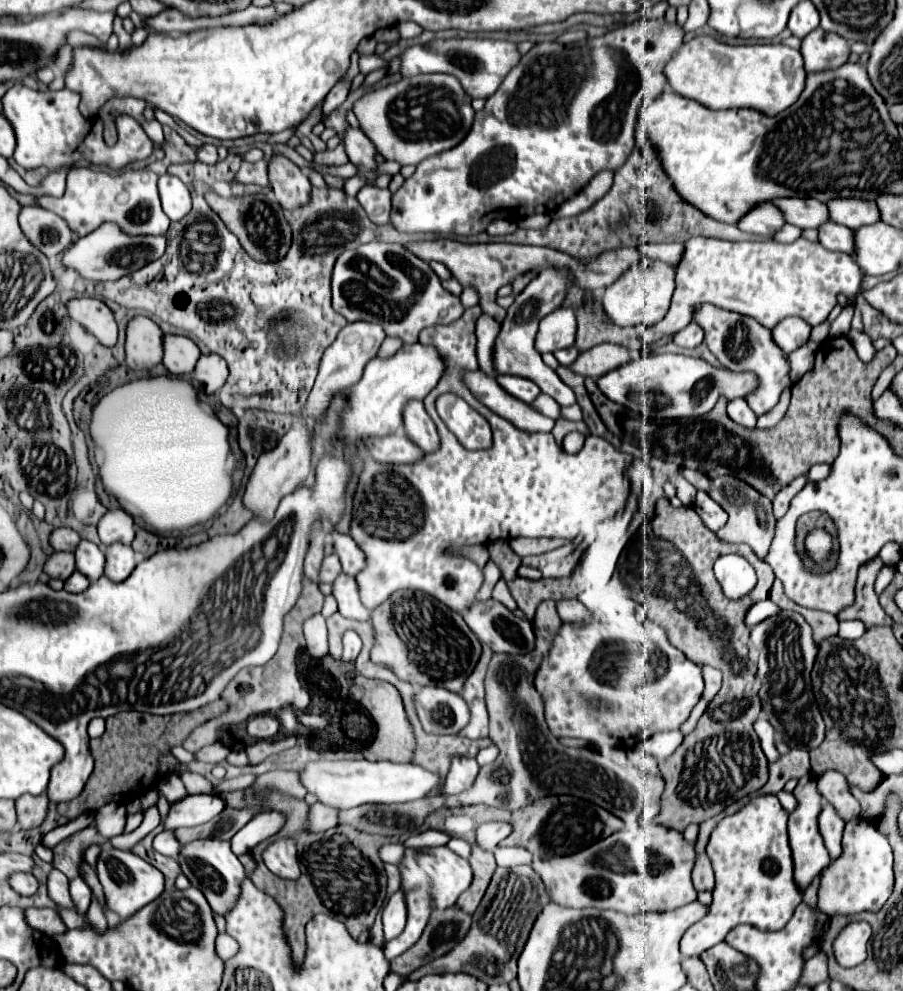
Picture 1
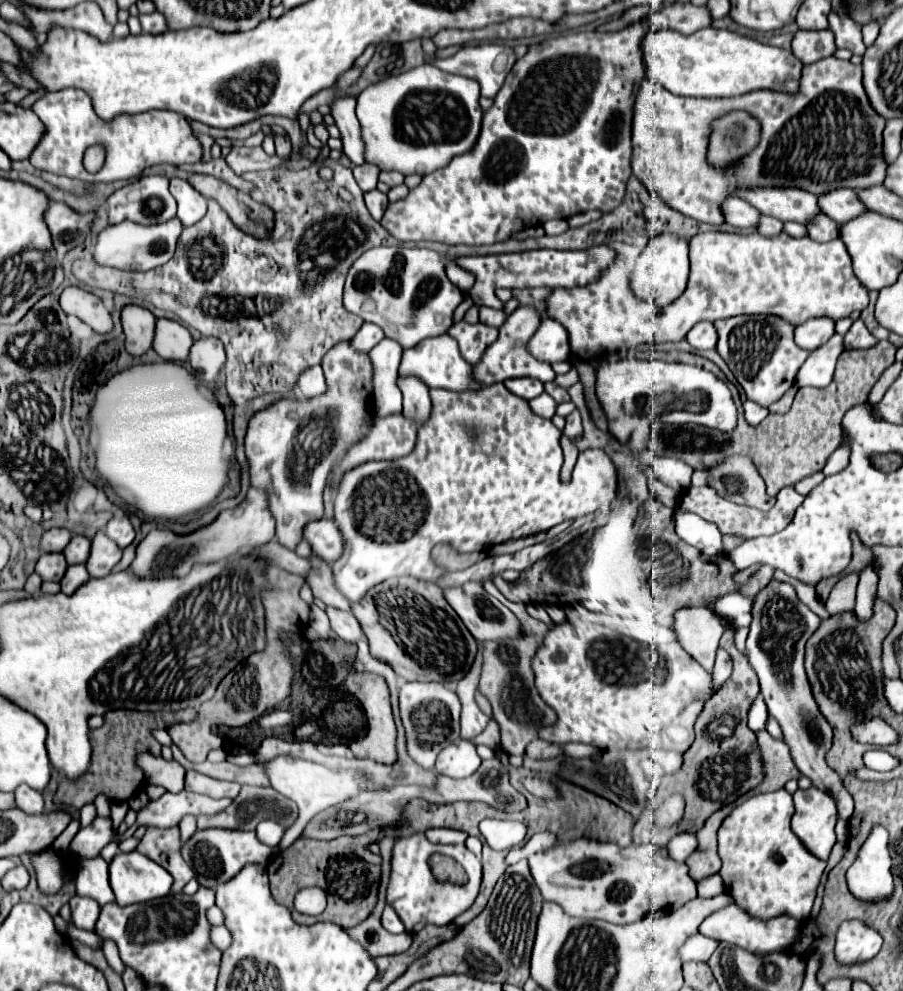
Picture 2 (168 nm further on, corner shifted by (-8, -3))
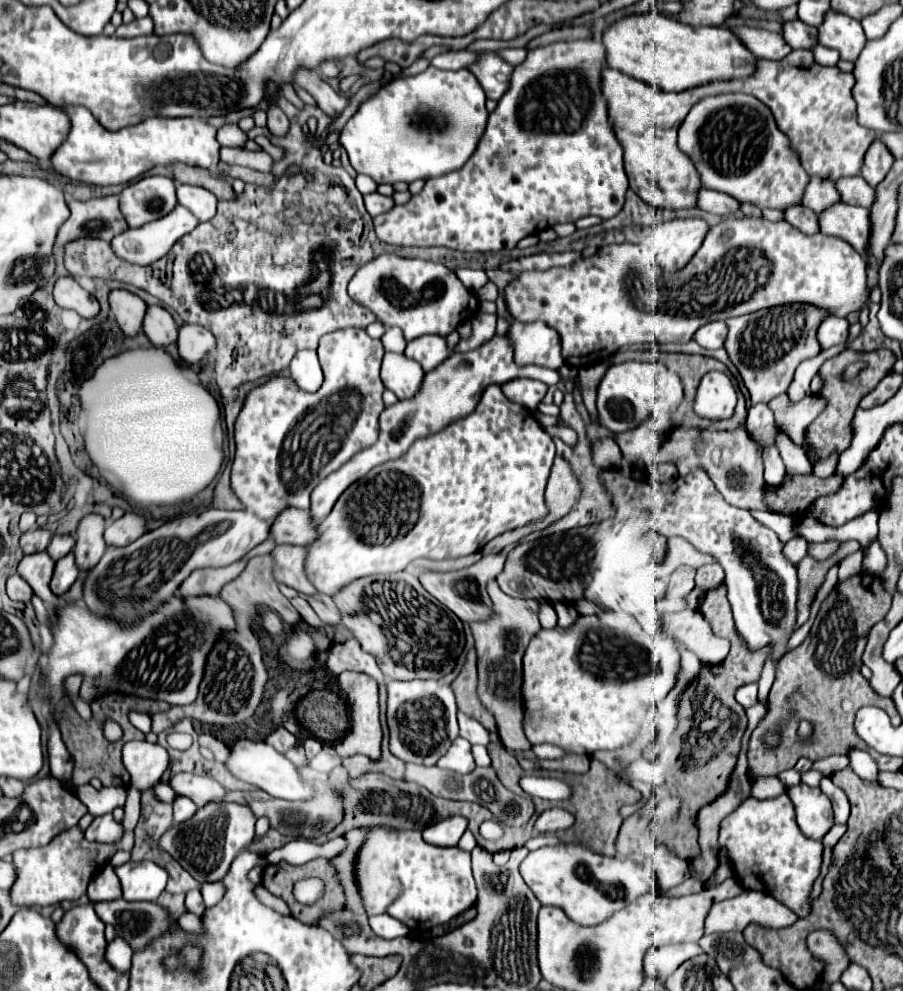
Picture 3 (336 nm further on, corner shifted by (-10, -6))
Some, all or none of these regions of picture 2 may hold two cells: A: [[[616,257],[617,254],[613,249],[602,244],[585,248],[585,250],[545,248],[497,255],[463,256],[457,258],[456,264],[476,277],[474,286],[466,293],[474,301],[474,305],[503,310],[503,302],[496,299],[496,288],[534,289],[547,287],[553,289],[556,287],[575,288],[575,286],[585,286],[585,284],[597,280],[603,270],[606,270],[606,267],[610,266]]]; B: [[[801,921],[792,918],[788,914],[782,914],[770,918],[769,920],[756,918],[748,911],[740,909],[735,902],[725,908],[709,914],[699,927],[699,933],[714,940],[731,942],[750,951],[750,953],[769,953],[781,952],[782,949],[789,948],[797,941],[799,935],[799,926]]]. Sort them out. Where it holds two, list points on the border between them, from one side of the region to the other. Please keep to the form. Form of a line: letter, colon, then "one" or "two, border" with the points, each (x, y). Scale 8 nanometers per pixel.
A: one
B: one

